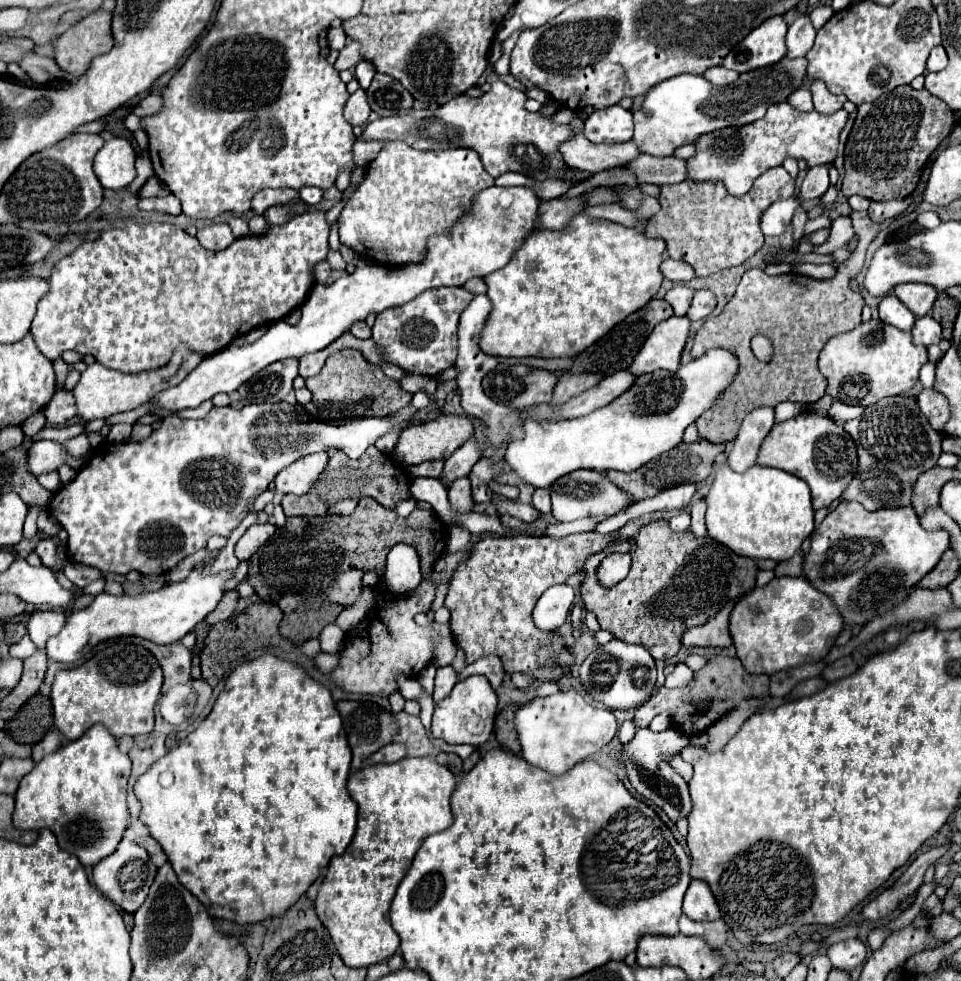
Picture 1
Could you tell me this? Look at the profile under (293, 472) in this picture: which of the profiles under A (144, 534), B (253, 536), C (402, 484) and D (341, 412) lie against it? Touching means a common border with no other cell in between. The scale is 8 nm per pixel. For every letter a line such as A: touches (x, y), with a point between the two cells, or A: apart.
A: touches (296, 461)
B: apart
C: touches (315, 482)
D: apart

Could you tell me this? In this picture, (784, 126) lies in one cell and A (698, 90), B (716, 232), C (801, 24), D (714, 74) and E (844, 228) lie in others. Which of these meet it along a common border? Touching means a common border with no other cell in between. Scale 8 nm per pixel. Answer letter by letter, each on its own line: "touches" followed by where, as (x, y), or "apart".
A: touches (741, 126)
B: touches (726, 187)
C: apart
D: apart
E: apart

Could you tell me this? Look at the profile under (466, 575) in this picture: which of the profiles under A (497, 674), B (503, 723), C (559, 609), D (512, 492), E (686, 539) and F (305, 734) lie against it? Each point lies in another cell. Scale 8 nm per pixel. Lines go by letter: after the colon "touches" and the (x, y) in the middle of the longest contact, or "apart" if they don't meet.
A: touches (496, 656)
B: apart
C: touches (536, 603)
D: apart
E: touches (598, 552)
F: apart

